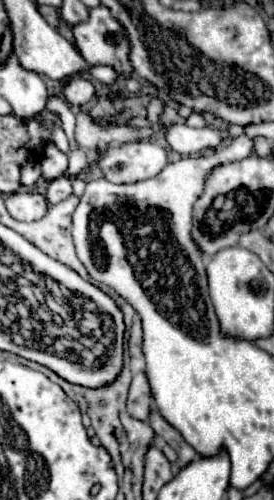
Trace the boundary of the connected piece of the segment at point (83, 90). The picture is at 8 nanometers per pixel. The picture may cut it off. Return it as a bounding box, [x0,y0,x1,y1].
[63,76,95,106]

